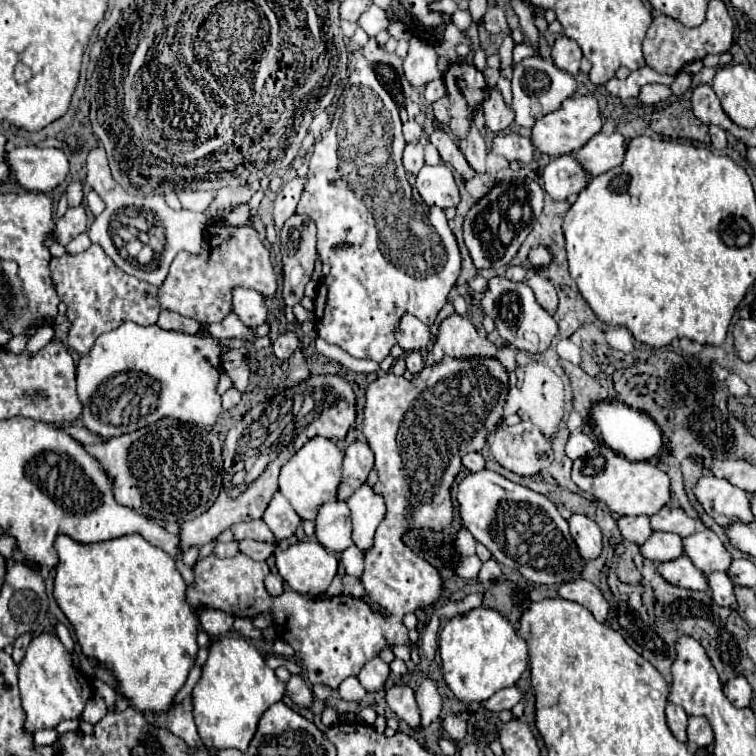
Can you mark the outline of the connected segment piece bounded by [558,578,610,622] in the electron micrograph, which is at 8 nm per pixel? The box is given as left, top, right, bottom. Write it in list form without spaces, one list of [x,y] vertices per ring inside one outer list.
[[[578,578],[574,582],[562,584],[560,590],[558,590],[558,596],[582,604],[584,608],[588,608],[594,614],[594,618],[598,622],[606,622],[610,606],[608,606],[606,598],[602,596],[602,592],[592,582],[584,580],[584,578]]]

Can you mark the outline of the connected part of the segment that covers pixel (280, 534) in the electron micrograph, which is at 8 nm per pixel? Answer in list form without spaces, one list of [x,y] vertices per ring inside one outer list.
[[[276,492],[272,496],[272,500],[270,500],[270,504],[268,504],[262,520],[274,532],[274,536],[280,538],[280,540],[290,538],[296,532],[298,524],[300,524],[298,514],[292,510],[290,502],[280,492]]]

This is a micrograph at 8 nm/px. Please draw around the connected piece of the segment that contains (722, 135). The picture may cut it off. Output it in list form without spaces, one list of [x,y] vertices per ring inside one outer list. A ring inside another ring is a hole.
[[[710,126],[710,138],[712,138],[712,146],[716,150],[722,150],[726,148],[726,132],[720,128],[720,126]]]

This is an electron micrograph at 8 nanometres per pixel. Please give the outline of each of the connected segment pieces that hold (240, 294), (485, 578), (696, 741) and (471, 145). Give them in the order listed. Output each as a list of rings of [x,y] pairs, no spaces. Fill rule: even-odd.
[[[234,288],[232,292],[232,312],[248,326],[256,328],[266,322],[266,304],[264,298],[250,288]]]
[[[488,560],[482,564],[482,570],[478,574],[478,582],[484,582],[484,584],[494,584],[498,578],[500,578],[502,570],[500,570],[500,564],[496,560]]]
[[[690,716],[690,720],[688,720],[688,744],[696,746],[696,748],[698,746],[706,748],[708,744],[712,744],[712,740],[714,740],[714,734],[712,734],[708,720],[702,716]]]
[[[474,120],[470,122],[470,132],[468,132],[466,140],[462,142],[462,152],[464,152],[466,160],[470,162],[470,166],[472,166],[478,174],[484,174],[486,146],[484,146],[484,136],[482,136],[482,132],[476,128]]]

